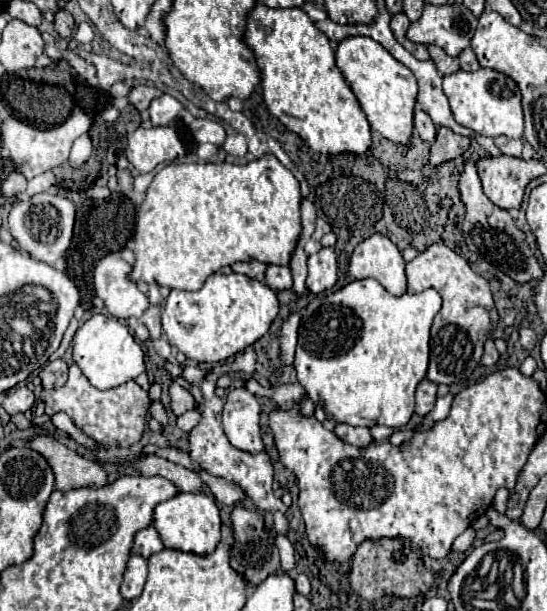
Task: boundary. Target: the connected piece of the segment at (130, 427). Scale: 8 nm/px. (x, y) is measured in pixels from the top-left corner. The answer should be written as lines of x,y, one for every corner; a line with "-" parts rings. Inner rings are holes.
77,364
69,368
69,380
65,386
55,390
41,390
39,400
45,404
45,414
53,416
57,412
65,412
73,424
83,430
87,436
97,440
103,446
131,446
141,440
147,426
147,410
151,406
149,394
137,386
135,382
125,382
125,386
117,386
113,390
97,390
91,386
87,376
81,372

